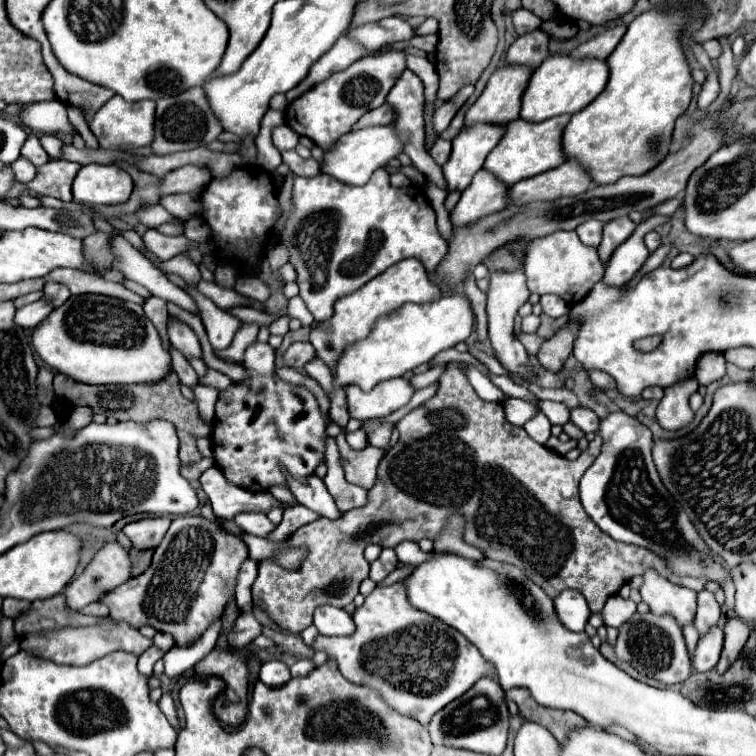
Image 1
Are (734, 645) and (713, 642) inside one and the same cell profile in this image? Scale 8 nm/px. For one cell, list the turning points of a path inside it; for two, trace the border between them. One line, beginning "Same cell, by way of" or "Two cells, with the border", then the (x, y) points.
Two cells, with the border (716, 669), (721, 657), (721, 652), (723, 651), (724, 644), (724, 632), (722, 626)

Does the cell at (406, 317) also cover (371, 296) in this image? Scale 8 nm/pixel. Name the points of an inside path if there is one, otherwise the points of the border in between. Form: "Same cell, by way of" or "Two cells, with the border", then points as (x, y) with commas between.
Two cells, with the border (363, 338), (366, 338), (371, 333), (371, 330), (376, 326), (376, 321), (391, 315), (404, 305), (408, 303), (424, 304), (434, 302), (440, 297)

